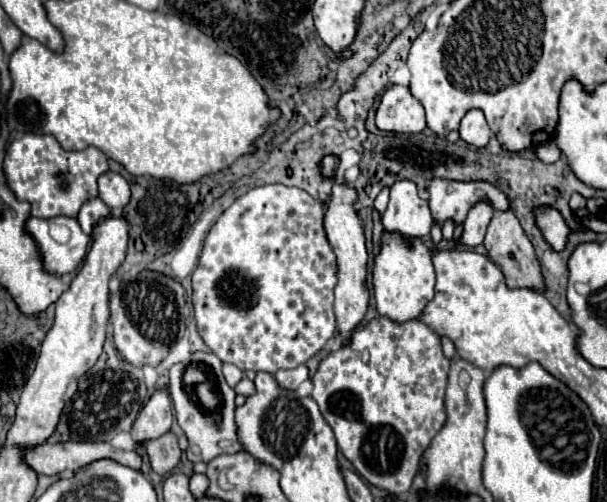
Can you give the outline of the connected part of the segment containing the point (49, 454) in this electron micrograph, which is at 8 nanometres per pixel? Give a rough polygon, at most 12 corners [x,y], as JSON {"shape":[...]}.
{"shape":[[42,443],[22,449],[38,475],[78,471],[96,459],[140,469],[140,455],[108,443]]}

